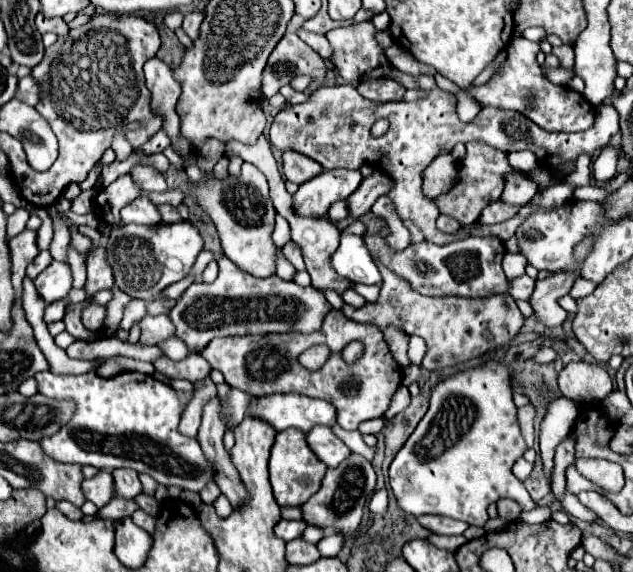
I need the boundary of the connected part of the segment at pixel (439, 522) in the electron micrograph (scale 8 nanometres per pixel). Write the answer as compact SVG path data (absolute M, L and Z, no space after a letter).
M419 515L417 519L423 527L427 527L429 531L433 531L437 535L461 535L469 527L463 521L455 521L451 517L443 517L443 515Z

